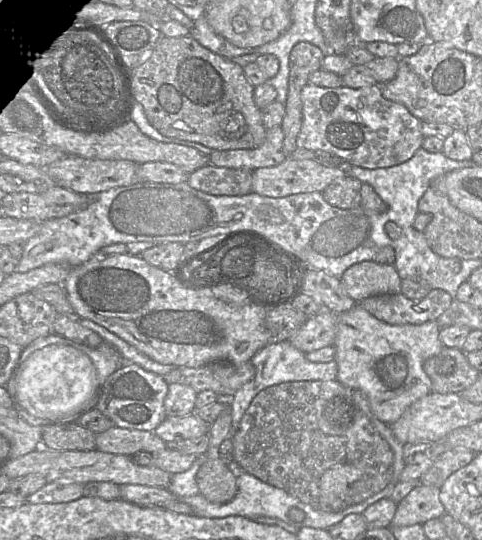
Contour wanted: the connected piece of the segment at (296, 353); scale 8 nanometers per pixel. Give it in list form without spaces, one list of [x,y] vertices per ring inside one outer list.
[[[289,340],[271,341],[260,349],[250,361],[256,370],[254,378],[239,388],[230,399],[219,399],[224,400],[229,405],[232,416],[232,434],[237,431],[241,418],[253,398],[263,389],[290,381],[329,381],[337,379],[338,365],[335,360],[324,363],[311,362],[306,358],[306,354],[296,349]]]

